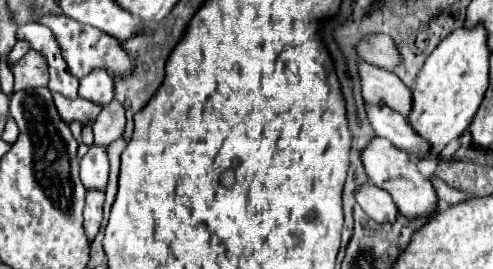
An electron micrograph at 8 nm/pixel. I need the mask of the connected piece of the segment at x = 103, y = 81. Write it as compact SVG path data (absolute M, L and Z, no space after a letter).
M94 70L80 80L78 94L100 106L108 106L114 98L114 80L106 70Z

